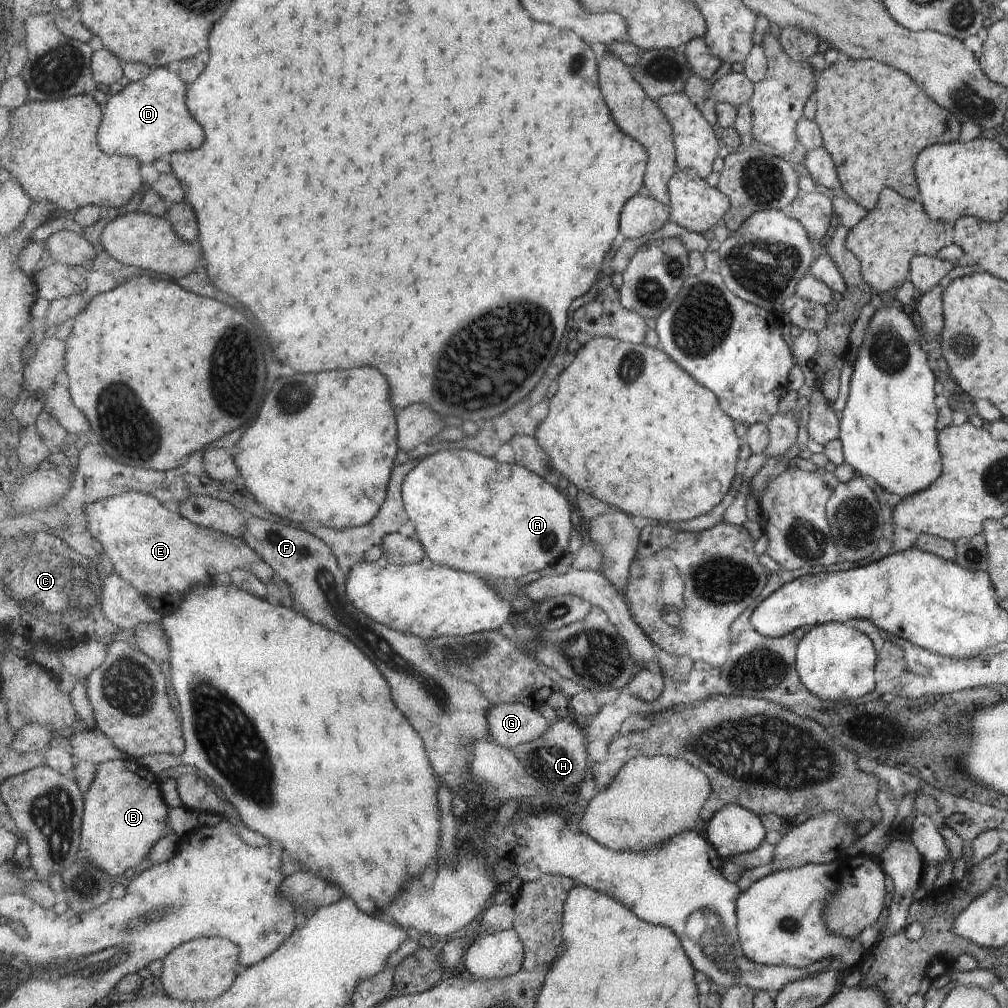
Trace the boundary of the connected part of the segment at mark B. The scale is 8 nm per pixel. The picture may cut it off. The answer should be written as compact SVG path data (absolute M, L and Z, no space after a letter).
M117 759L97 765L97 774L84 795L84 815L82 824L82 846L78 860L89 861L99 869L106 871L111 878L123 875L129 868L134 868L145 860L149 850L167 834L173 832L168 823L170 808L162 796L161 782L159 778L139 765L135 760Z

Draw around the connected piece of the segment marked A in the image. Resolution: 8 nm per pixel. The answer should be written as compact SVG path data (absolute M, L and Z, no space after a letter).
M443 450L427 455L409 472L402 495L405 509L417 526L417 540L433 564L483 575L487 580L509 577L519 580L555 565L567 553L574 529L571 513L576 507L545 477L516 463L497 462L483 452Z

